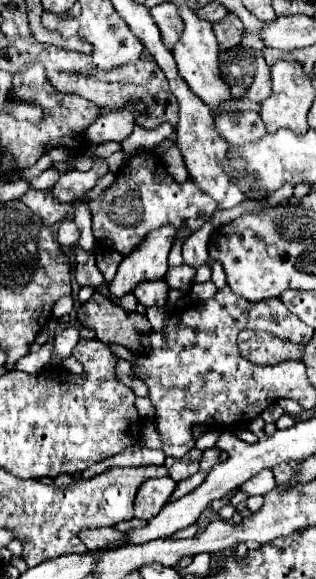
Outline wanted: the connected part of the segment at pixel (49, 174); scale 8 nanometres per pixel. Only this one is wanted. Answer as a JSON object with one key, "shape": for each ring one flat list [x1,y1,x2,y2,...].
{"shape":[[45,170,41,176,37,176,37,178,33,178,31,182,29,182,29,186,31,188,37,188,37,190,45,190,45,188,51,188,57,180,59,180,59,172,57,170]]}

